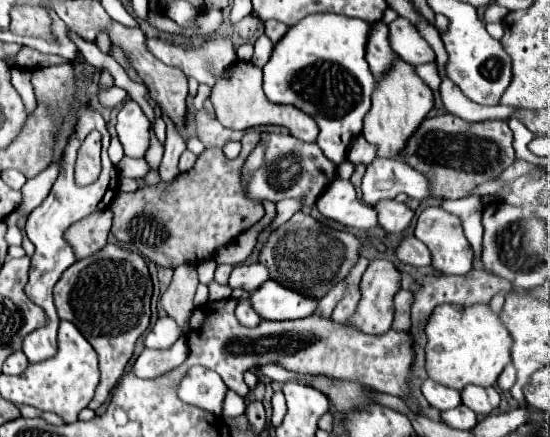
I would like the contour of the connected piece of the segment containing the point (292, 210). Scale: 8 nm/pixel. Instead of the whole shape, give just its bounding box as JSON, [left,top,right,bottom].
[271,199,303,229]

